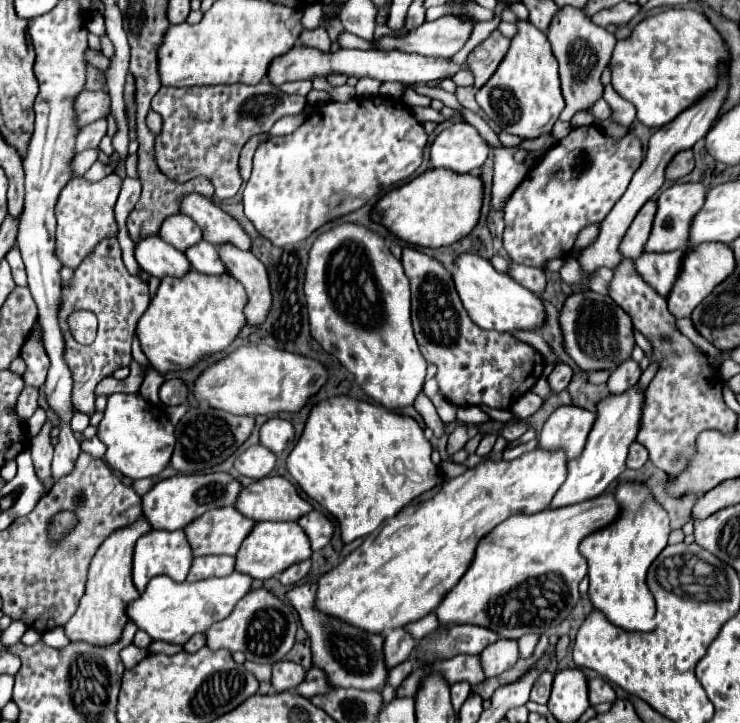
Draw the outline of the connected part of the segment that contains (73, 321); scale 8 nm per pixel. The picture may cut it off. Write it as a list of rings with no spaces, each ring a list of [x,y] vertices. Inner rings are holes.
[[[75,310],[69,318],[69,328],[71,334],[77,342],[81,344],[91,344],[95,340],[95,330],[97,330],[97,318],[95,314],[87,312],[87,310]]]

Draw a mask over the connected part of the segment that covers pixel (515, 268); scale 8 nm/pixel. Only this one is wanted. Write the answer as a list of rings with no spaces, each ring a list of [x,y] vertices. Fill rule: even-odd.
[[[509,264],[509,272],[507,272],[515,282],[519,282],[521,286],[525,286],[527,290],[541,294],[545,288],[545,272],[541,268],[527,268],[523,264]]]

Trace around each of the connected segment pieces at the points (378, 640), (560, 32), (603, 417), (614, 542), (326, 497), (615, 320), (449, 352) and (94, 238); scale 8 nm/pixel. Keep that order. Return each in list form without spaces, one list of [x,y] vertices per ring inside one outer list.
[[[315,584],[295,586],[291,588],[285,598],[289,604],[297,610],[301,626],[311,638],[311,650],[313,650],[313,662],[315,666],[323,668],[331,680],[333,686],[343,688],[359,688],[359,690],[375,690],[385,684],[387,680],[387,668],[383,662],[383,636],[379,634],[367,634],[363,630],[357,630],[341,620],[327,618],[325,614],[313,610],[315,602]]]
[[[561,6],[559,14],[555,14],[555,22],[549,26],[549,42],[553,46],[555,58],[559,60],[559,76],[561,76],[561,90],[565,98],[565,108],[561,112],[561,120],[571,120],[577,110],[591,108],[603,94],[601,86],[601,72],[605,70],[607,62],[611,60],[615,48],[615,36],[609,34],[605,28],[595,26],[589,18],[581,14],[579,8]]]
[[[637,384],[637,386],[629,386],[629,390],[625,390],[623,394],[609,394],[607,398],[597,402],[597,418],[587,438],[585,450],[579,458],[567,464],[567,480],[553,496],[551,508],[561,508],[567,504],[595,498],[603,494],[625,472],[627,450],[635,442],[641,426],[643,398],[645,398],[645,390],[641,390],[641,386]]]
[[[621,480],[617,484],[615,500],[619,502],[619,516],[609,526],[591,532],[583,538],[579,550],[589,564],[589,598],[593,608],[607,614],[607,618],[623,630],[653,630],[655,600],[645,584],[647,568],[667,546],[669,516],[657,502],[653,490],[641,480]]]
[[[345,394],[331,396],[311,408],[303,434],[287,458],[287,470],[309,498],[337,518],[345,544],[371,534],[383,520],[395,516],[405,504],[431,490],[439,480],[439,468],[431,462],[431,442],[411,416]]]
[[[591,290],[573,292],[563,304],[559,320],[563,328],[563,346],[583,370],[613,370],[631,356],[631,348],[635,344],[631,318],[609,296]]]
[[[403,248],[403,268],[405,274],[411,278],[411,320],[413,320],[413,330],[415,338],[419,342],[421,354],[427,362],[433,362],[437,366],[435,380],[439,384],[441,394],[455,404],[457,408],[461,406],[489,406],[497,410],[511,410],[511,406],[531,390],[531,386],[539,380],[543,374],[543,360],[531,348],[529,344],[517,340],[513,334],[495,334],[495,330],[479,330],[463,310],[463,304],[459,302],[459,294],[455,290],[455,284],[451,282],[451,272],[433,256],[427,256],[419,250],[413,248]]]
[[[109,174],[101,182],[87,182],[85,178],[75,178],[61,190],[59,202],[55,206],[55,216],[57,216],[57,258],[63,266],[75,270],[99,240],[117,234],[113,206],[117,202],[119,190],[121,178],[115,174]]]

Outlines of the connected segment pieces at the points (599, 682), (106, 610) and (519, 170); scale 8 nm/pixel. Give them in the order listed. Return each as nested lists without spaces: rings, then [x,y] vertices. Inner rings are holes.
[[[593,678],[589,680],[589,702],[599,704],[599,702],[615,702],[617,694],[611,688],[611,684],[603,678]]]
[[[143,514],[131,524],[125,526],[123,530],[115,530],[115,534],[109,534],[109,538],[99,546],[95,558],[91,560],[89,566],[89,580],[87,580],[87,590],[81,598],[81,604],[71,616],[71,620],[65,624],[65,634],[69,640],[85,640],[89,644],[111,644],[119,640],[123,626],[127,624],[127,614],[125,608],[129,602],[139,598],[139,592],[135,590],[133,578],[131,578],[131,564],[133,564],[133,548],[135,542],[141,534],[147,534],[151,530],[149,522],[145,522]]]
[[[515,148],[495,150],[495,174],[493,174],[493,198],[491,206],[501,210],[513,190],[521,184],[527,174],[527,166],[513,160]]]

